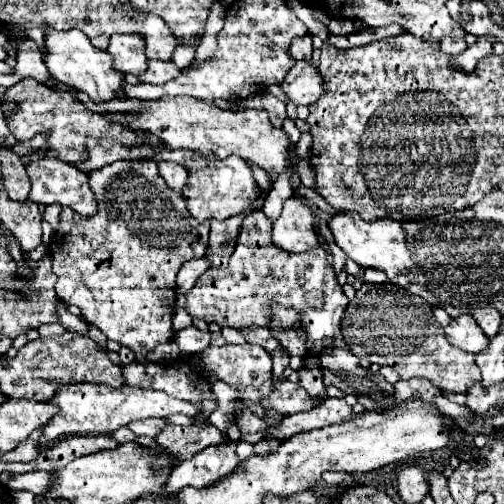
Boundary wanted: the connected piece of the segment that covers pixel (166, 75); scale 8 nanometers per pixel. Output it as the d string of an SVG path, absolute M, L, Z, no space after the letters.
M151 61L149 69L139 77L143 83L165 83L177 79L181 69L175 67L173 61Z

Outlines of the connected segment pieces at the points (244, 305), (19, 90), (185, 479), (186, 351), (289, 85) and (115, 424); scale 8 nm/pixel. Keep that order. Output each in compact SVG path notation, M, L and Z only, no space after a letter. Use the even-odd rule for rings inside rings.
M253 211L243 219L241 231L237 235L237 245L233 249L231 261L227 269L207 269L195 283L195 287L185 295L185 311L195 319L203 319L205 323L217 323L221 327L235 327L235 329L247 329L247 327L271 327L273 323L273 309L271 303L277 303L281 307L291 307L299 313L301 323L297 325L299 331L305 333L305 345L307 345L307 355L305 363L299 369L299 385L311 395L311 397L325 397L327 385L323 383L323 369L319 363L319 357L325 349L347 349L347 343L343 341L341 335L341 319L345 315L345 309L349 305L347 295L343 293L341 285L337 283L337 275L333 267L327 263L327 251L325 247L313 247L303 253L289 253L277 247L271 241L271 227L273 221L263 213L263 211Z
M29 77L21 79L17 85L9 87L3 95L1 105L3 105L5 117L7 117L7 125L19 143L25 143L25 141L33 139L35 135L45 135L47 149L33 151L31 155L21 157L25 167L37 159L43 159L43 157L61 159L61 161L67 161L73 165L85 163L89 157L89 151L87 151L89 137L99 139L99 141L113 139L113 141L123 143L125 147L135 147L141 139L149 141L149 137L155 137L155 135L147 135L141 131L131 131L129 127L125 127L121 123L111 123L111 121L103 119L101 115L87 111L87 107L77 97L73 97L69 91L59 91L59 89L41 85Z
M225 441L219 445L211 445L199 453L195 453L191 459L181 461L175 471L171 473L171 479L167 479L167 491L165 495L171 495L183 487L207 487L207 483L213 483L215 479L221 479L223 475L229 475L237 467L237 455L235 455L235 441Z
M187 327L183 331L177 331L175 335L175 343L179 345L179 351L183 355L197 355L209 345L209 339L211 339L209 331L199 331L195 327Z
M297 61L295 67L287 73L281 89L297 105L311 105L323 95L323 77L311 61Z
M71 385L71 387L61 387L59 395L51 399L51 403L59 405L59 413L51 423L45 425L43 435L39 443L47 443L53 439L59 439L63 435L85 435L91 437L95 433L111 435L119 427L129 425L131 421L147 419L147 417L171 417L171 415L187 415L191 419L203 419L201 407L189 401L173 399L163 391L153 391L153 389L141 389L141 387L129 387L123 385L119 389L111 387L99 387L99 385Z

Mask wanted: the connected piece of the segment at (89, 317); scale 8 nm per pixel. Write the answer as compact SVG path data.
M117 161L89 173L91 189L99 199L99 215L83 217L71 209L63 209L59 231L53 235L49 253L53 257L53 273L57 275L55 291L65 305L77 305L81 317L103 331L107 339L129 347L139 363L147 363L147 355L161 343L173 339L171 315L175 309L176 277L181 265L189 259L205 255L209 223L195 223L181 195L175 195L163 183L153 161Z

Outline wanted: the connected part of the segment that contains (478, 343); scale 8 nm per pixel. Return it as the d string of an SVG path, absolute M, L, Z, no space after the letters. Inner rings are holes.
M461 315L453 319L445 327L445 337L451 345L475 355L479 355L489 345L487 335L483 335L481 327L475 323L475 319L471 319L471 315Z

